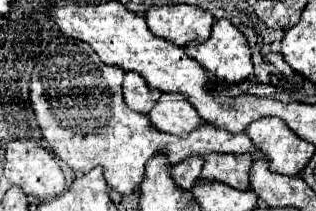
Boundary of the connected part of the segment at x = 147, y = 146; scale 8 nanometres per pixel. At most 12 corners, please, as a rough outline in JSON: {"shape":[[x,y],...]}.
{"shape":[[53,38],[29,82],[49,148],[131,194],[157,152],[261,156],[245,132],[159,132],[121,94],[123,68]]}

